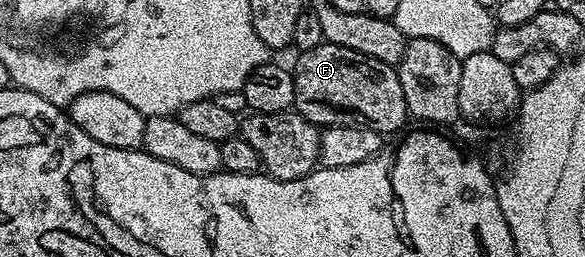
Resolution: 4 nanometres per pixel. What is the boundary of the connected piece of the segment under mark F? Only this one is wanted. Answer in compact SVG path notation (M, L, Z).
M325 41L320 42L318 48L303 51L299 57L292 76L299 113L308 116L312 106L333 106L336 110L357 114L363 125L377 130L381 136L405 129L404 121L409 121L410 115L395 66L382 64L382 60L374 60L374 56L362 56L362 52L354 52L354 48L342 48L342 44Z

